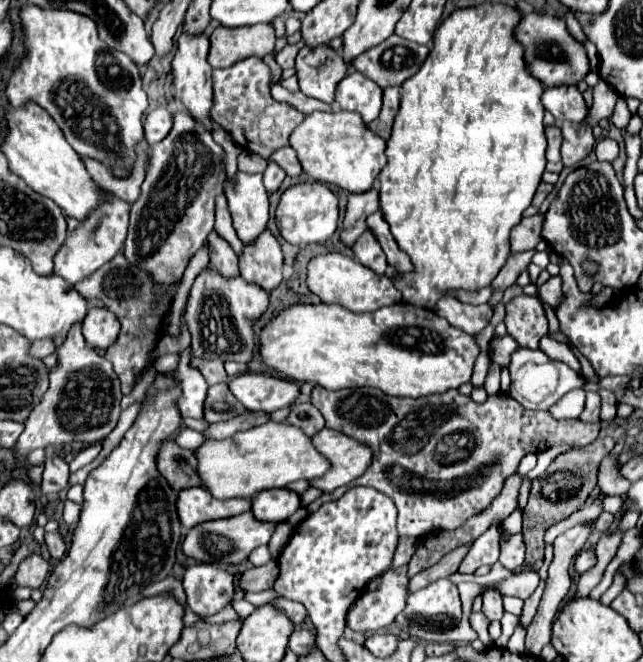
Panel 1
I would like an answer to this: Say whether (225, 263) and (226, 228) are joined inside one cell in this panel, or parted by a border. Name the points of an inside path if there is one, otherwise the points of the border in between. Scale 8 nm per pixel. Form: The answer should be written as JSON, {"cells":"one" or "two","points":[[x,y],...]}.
{"cells":"two","points":[[214,229],[218,231],[218,233],[222,235],[224,239],[227,239],[227,242],[230,242],[231,248],[233,248],[233,250],[238,255]]}

